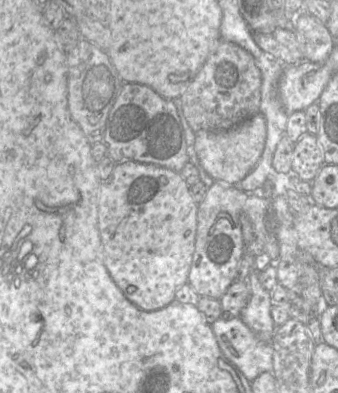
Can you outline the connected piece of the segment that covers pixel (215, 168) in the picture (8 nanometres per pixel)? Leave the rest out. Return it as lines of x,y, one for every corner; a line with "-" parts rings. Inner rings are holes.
257,113
229,130
196,132
195,151
201,166
215,181
237,184
258,163
265,147
266,137
265,117
262,113

